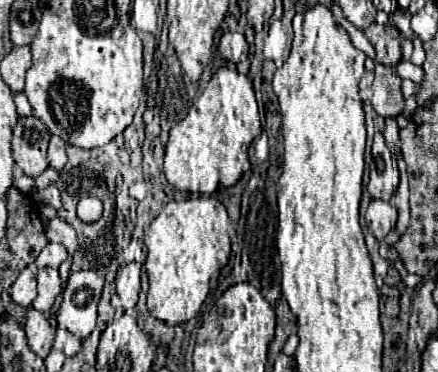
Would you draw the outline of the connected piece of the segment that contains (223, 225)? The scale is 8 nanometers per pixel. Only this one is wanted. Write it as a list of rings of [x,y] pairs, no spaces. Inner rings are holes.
[[[212,196],[170,202],[152,220],[144,232],[144,244],[148,248],[144,266],[150,280],[150,316],[166,322],[168,326],[176,326],[192,320],[198,314],[210,286],[218,280],[220,270],[230,258],[228,224],[230,219],[224,204]]]

